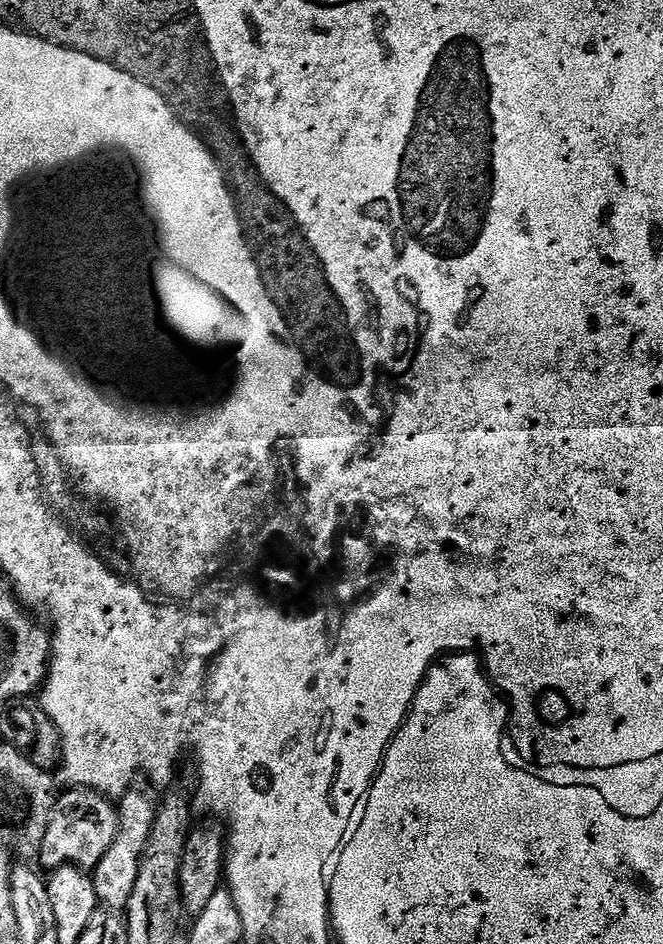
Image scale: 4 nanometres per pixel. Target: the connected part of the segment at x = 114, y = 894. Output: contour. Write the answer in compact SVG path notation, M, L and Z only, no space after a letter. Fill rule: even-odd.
M129 790L119 797L117 834L114 835L114 840L102 860L90 872L97 901L108 910L127 909L130 894L134 894L134 882L138 882L140 859L150 838L150 830L154 826L157 805L154 800L152 804L151 798L146 793L136 791Z

